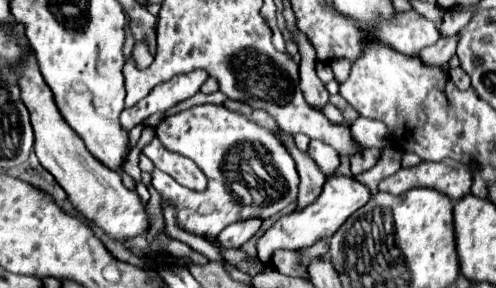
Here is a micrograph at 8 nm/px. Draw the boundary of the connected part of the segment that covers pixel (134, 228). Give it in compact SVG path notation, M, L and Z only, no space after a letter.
M32 50L26 52L26 60L18 68L18 86L20 86L20 98L26 104L36 136L34 152L40 160L40 164L56 178L56 182L64 188L68 194L68 200L96 226L100 226L110 238L116 242L124 242L124 238L132 238L138 234L144 234L148 228L148 214L144 210L144 204L140 202L138 194L128 190L122 184L122 178L118 172L106 168L100 160L96 160L88 148L84 146L82 138L66 124L60 110L56 108L54 96L44 82L36 56Z

